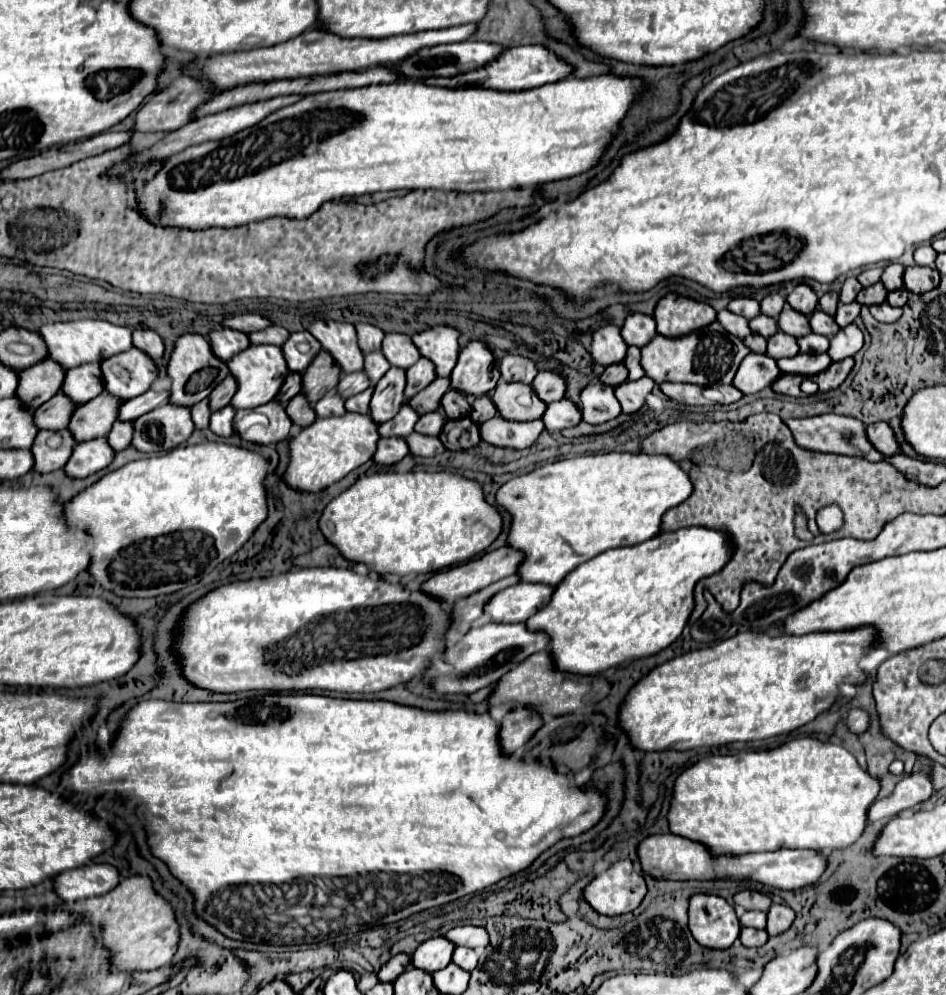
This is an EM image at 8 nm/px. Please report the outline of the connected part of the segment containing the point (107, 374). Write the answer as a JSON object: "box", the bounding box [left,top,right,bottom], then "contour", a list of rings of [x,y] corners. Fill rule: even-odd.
{"box":[101,348,157,400],"contour":[[[131,348],[127,352],[115,354],[113,358],[107,358],[105,362],[101,362],[101,370],[103,370],[103,380],[105,380],[105,390],[109,394],[117,394],[123,400],[141,396],[143,392],[149,390],[151,382],[157,378],[155,362],[137,348]],[[111,366],[123,366],[131,374],[131,380],[127,384],[121,382],[111,372]]]}

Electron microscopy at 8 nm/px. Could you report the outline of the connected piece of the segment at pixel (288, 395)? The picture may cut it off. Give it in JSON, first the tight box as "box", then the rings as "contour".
{"box":[277,372,303,404],"contour":[[[289,372],[283,386],[281,386],[281,394],[277,396],[277,400],[281,404],[287,404],[291,398],[301,394],[301,386],[303,386],[303,376],[299,372]]]}

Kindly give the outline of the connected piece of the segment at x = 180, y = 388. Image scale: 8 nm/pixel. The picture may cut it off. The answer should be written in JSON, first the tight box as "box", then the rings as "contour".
{"box":[167,334,229,406],"contour":[[[183,334],[177,338],[175,342],[175,348],[171,352],[171,358],[169,358],[169,366],[167,366],[167,372],[169,376],[173,378],[173,386],[171,386],[171,396],[169,396],[169,402],[171,404],[179,404],[179,406],[193,406],[197,404],[199,400],[207,398],[211,388],[203,390],[203,392],[197,392],[197,394],[187,394],[185,392],[185,384],[189,380],[189,376],[205,366],[213,366],[219,370],[219,376],[217,376],[217,382],[221,382],[227,374],[229,374],[229,368],[225,362],[221,362],[205,336],[201,334]]]}

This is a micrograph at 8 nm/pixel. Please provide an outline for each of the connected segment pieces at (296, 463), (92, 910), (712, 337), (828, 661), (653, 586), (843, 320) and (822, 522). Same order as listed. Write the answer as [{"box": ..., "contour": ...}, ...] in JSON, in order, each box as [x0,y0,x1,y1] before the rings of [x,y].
[{"box":[285,412,379,492],"contour":[[[345,412],[343,416],[317,418],[311,426],[301,428],[291,440],[291,462],[285,472],[285,480],[291,488],[319,492],[341,478],[351,470],[359,468],[373,458],[379,442],[379,424],[369,418],[369,414]]]},{"box":[63,874,181,972],"contour":[[[135,874],[121,880],[117,888],[113,888],[103,896],[63,906],[67,910],[85,914],[87,922],[101,926],[101,940],[109,950],[113,950],[115,954],[113,962],[117,962],[115,966],[119,970],[131,972],[131,970],[155,970],[159,966],[167,966],[171,964],[179,948],[181,934],[175,910],[161,894],[157,894],[157,890],[153,888],[153,880],[143,874]]]},{"box":[641,322,751,386],"contour":[[[713,322],[697,332],[677,338],[657,334],[647,346],[641,348],[643,354],[641,366],[645,368],[647,376],[653,378],[657,384],[661,382],[689,382],[697,386],[711,386],[715,382],[731,384],[739,364],[749,352],[751,350],[745,346],[741,338],[733,338],[733,334],[727,334],[721,322]]]},{"box":[619,624,879,752],"contour":[[[871,624],[841,632],[811,632],[805,636],[781,634],[775,638],[763,632],[741,632],[717,646],[687,652],[653,668],[629,692],[621,706],[619,722],[629,734],[631,744],[643,752],[669,748],[691,750],[787,734],[827,712],[841,698],[839,684],[861,686],[867,682],[867,672],[859,668],[859,660],[871,654],[877,640],[879,632]]]},{"box":[527,526,733,674],"contour":[[[689,526],[685,530],[663,532],[649,542],[641,542],[629,548],[613,548],[601,552],[569,574],[557,584],[551,602],[527,620],[529,630],[545,630],[551,636],[551,652],[557,660],[557,668],[575,674],[599,674],[625,660],[657,654],[667,648],[683,632],[689,614],[693,612],[693,592],[701,578],[717,574],[725,562],[729,562],[729,550],[733,542],[717,530],[705,530],[703,526]]]},{"box":[835,302,861,328],"contour":[[[851,302],[851,304],[839,304],[837,308],[837,314],[835,314],[835,320],[841,328],[845,328],[847,324],[851,324],[861,312],[861,304],[859,302]]]},{"box":[817,506,843,534],"contour":[[[825,506],[817,514],[817,524],[819,524],[821,532],[829,534],[829,532],[837,530],[843,524],[843,514],[841,514],[841,510],[837,506]]]}]

